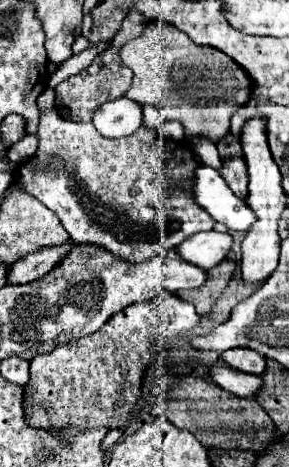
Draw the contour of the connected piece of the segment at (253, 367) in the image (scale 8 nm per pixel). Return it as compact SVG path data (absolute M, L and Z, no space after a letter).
M239 347L239 349L227 349L221 353L221 359L233 367L239 369L243 373L253 373L253 375L261 375L265 371L265 359L247 347Z

